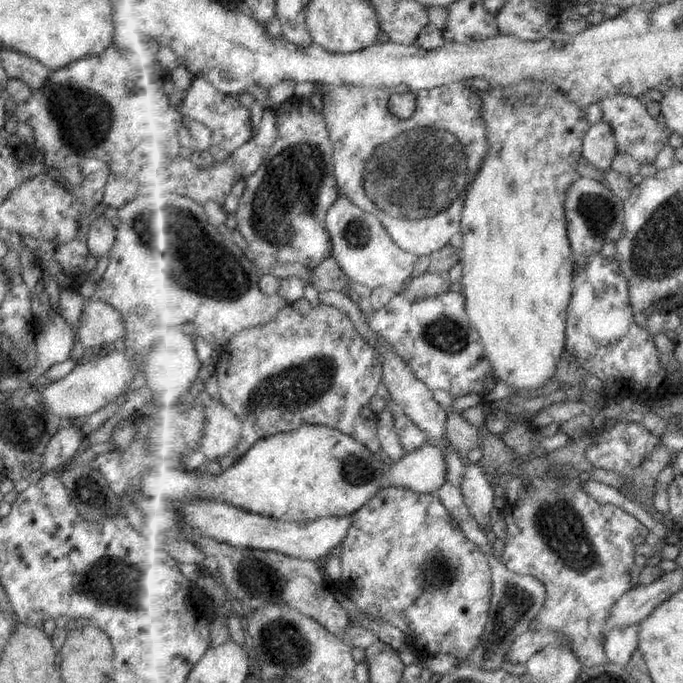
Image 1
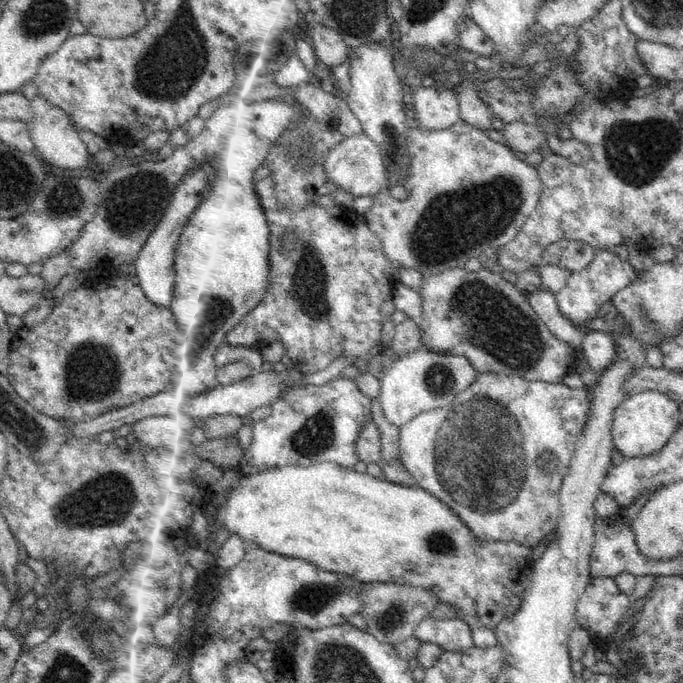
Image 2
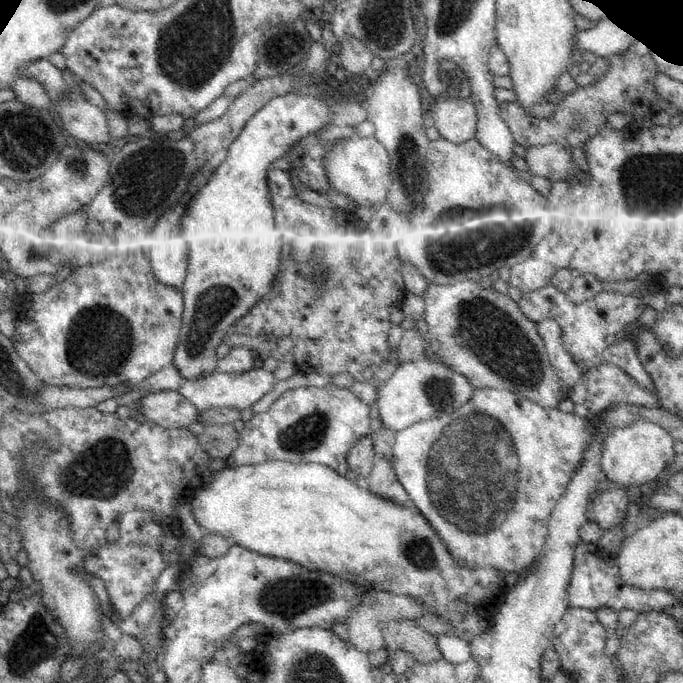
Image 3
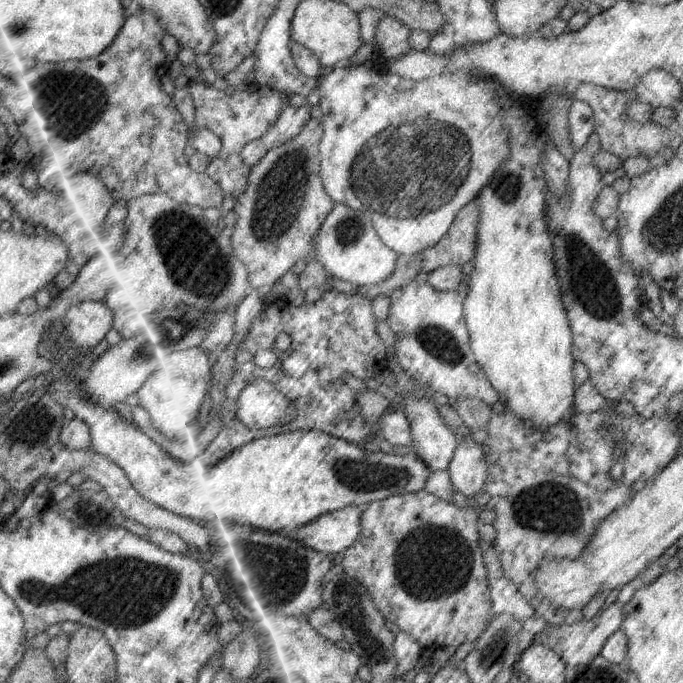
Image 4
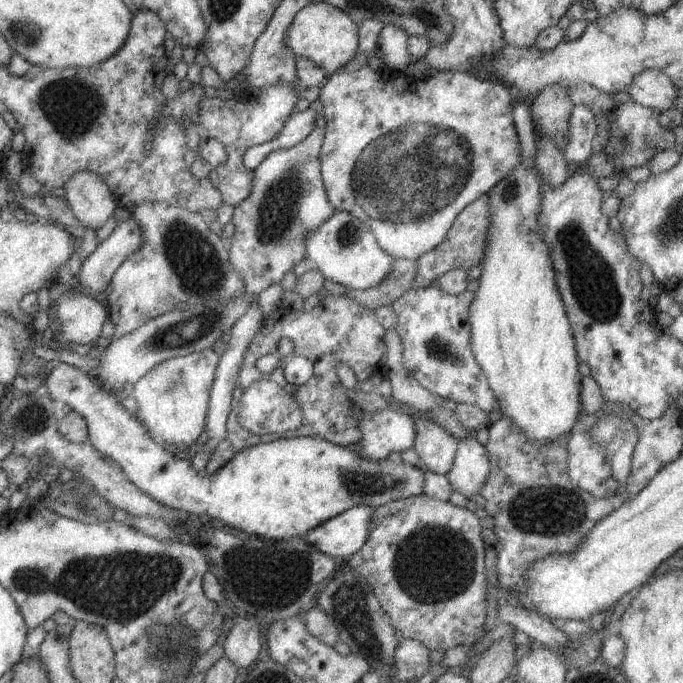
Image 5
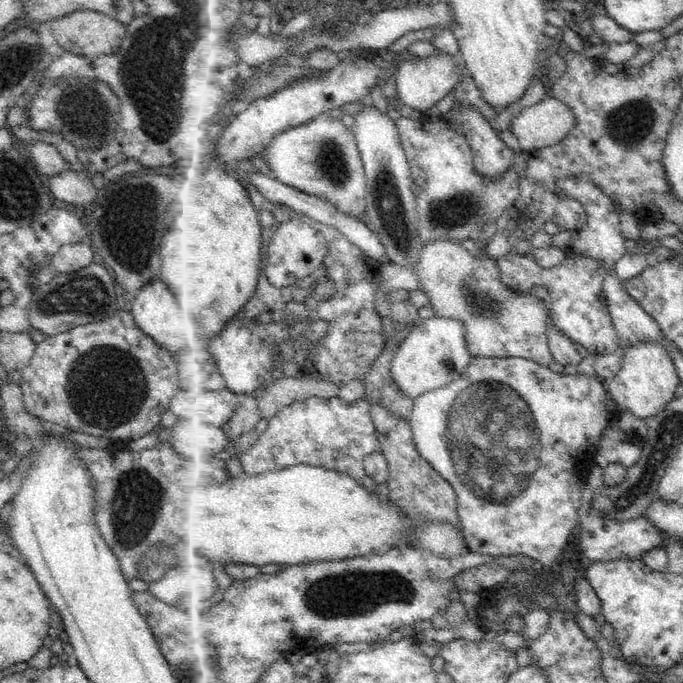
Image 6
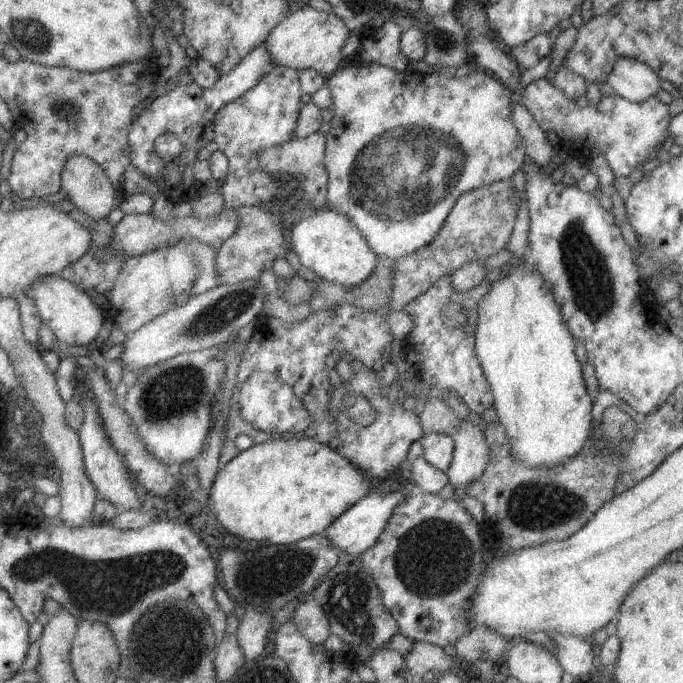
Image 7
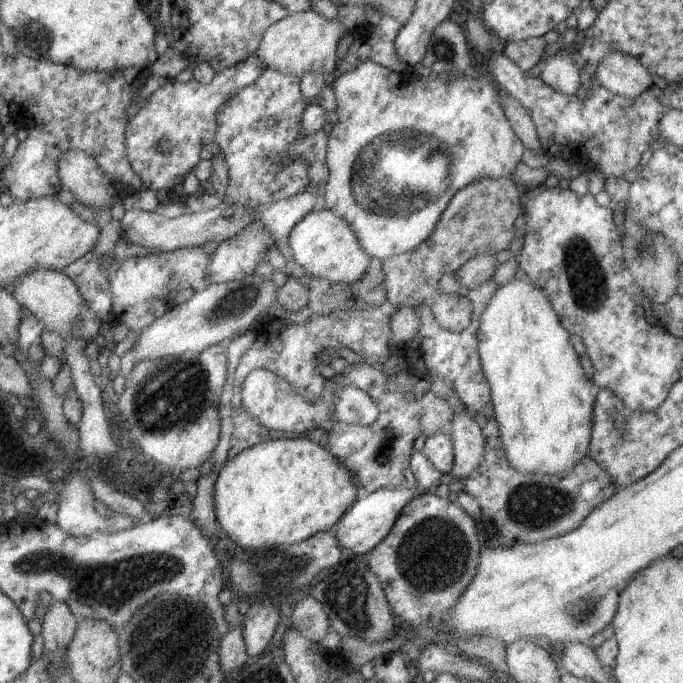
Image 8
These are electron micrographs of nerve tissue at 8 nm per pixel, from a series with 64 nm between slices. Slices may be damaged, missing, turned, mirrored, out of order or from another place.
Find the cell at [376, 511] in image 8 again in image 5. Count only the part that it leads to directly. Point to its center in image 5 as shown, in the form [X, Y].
[343, 536]

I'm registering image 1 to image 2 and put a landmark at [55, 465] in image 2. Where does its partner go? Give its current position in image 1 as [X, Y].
[538, 577]

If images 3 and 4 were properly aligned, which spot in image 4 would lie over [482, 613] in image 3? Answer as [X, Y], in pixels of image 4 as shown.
[538, 107]

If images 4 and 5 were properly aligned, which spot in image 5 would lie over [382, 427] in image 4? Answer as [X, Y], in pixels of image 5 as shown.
[384, 432]

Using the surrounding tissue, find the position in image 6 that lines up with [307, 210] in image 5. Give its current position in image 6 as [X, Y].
[477, 333]

